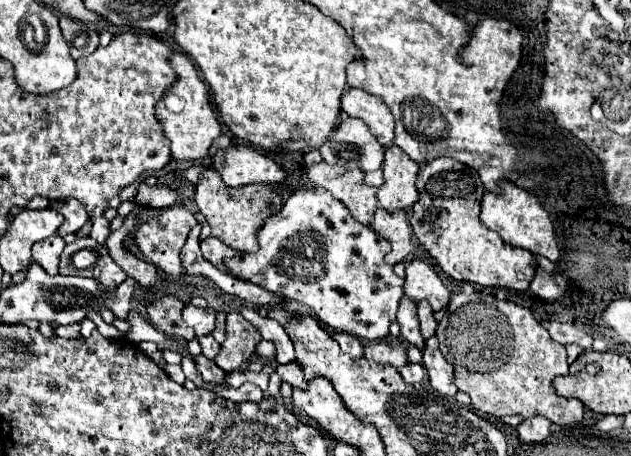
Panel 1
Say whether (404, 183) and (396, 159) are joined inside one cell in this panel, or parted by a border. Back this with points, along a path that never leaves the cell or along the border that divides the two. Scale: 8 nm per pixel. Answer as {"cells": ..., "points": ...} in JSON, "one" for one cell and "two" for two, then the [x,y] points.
{"cells":"one","points":[[405,176]]}

